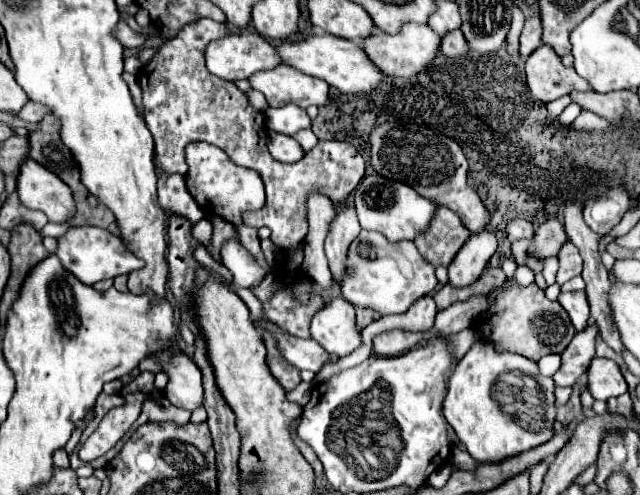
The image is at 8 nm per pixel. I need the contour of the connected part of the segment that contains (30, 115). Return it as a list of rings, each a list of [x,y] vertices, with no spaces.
[[[27,103],[19,113],[17,113],[17,117],[21,117],[23,121],[33,121],[33,123],[37,123],[39,119],[43,119],[47,113],[51,113],[51,111],[47,111],[47,107],[43,107],[41,103]]]

